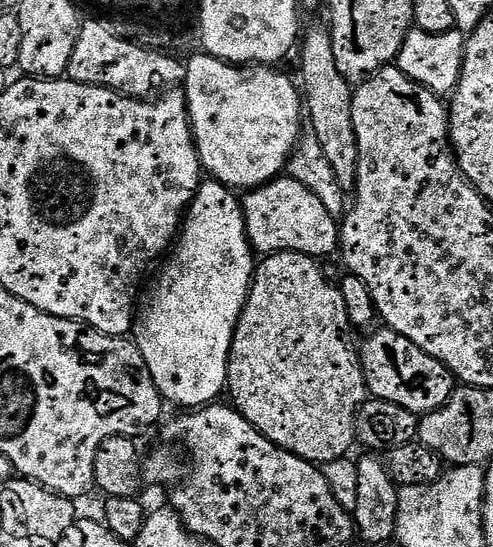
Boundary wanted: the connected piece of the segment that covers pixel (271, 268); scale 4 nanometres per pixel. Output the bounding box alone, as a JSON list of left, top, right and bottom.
[228,251,369,465]

